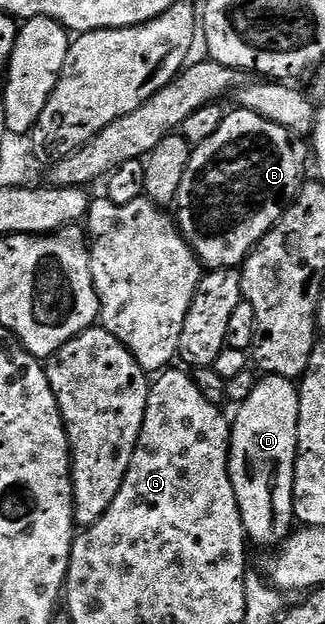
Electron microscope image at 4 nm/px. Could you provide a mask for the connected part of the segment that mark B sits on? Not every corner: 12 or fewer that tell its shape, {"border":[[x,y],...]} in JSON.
{"border":[[235,107],[192,148],[173,216],[239,269],[305,181],[289,130]]}

